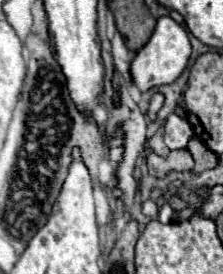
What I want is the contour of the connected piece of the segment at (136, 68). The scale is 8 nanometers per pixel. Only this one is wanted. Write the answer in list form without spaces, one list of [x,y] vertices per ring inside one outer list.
[[[160,17],[150,41],[134,55],[134,59],[130,63],[130,77],[132,77],[134,85],[142,93],[146,93],[146,91],[160,87],[164,83],[174,83],[186,69],[188,59],[190,59],[188,33],[172,17]]]

